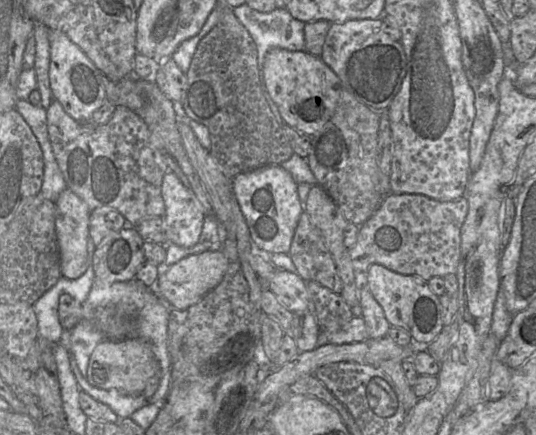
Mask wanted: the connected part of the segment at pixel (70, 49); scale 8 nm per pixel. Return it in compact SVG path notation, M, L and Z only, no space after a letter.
M50 30L49 42L49 82L53 98L62 105L65 112L75 121L79 123L88 123L92 114L102 106L106 99L106 92L101 71L93 64L86 54L61 31Z

